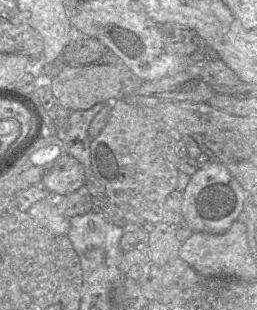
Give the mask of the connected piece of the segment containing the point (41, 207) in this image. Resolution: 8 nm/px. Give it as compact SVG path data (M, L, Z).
M51 193L47 198L34 203L27 213L42 227L55 233L67 235L70 220L57 211L56 205L63 199L63 195Z

